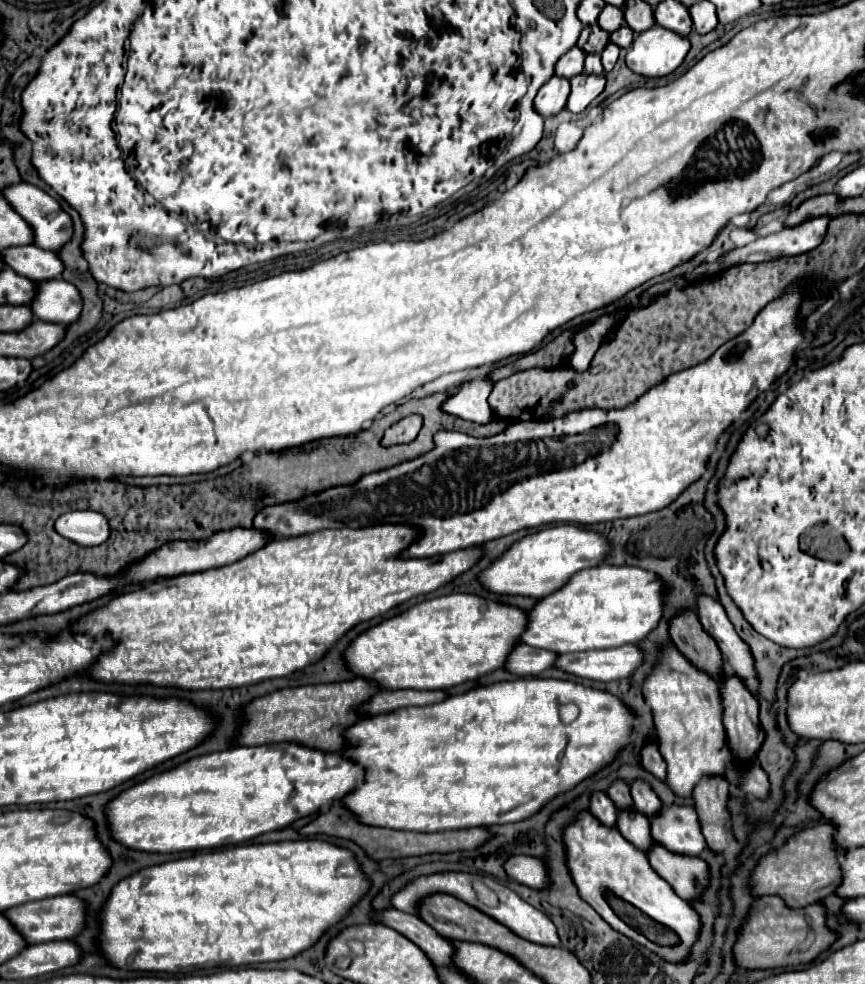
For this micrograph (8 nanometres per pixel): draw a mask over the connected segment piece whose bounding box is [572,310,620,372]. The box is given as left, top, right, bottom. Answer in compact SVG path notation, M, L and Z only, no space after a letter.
M616 310L594 318L590 324L586 324L586 328L574 332L574 336L572 336L572 342L576 348L572 354L572 368L574 370L584 372L590 366L594 352L604 342L604 336L608 336L608 328L612 328L612 324L616 324L616 328L620 326L620 322L614 318L616 318Z

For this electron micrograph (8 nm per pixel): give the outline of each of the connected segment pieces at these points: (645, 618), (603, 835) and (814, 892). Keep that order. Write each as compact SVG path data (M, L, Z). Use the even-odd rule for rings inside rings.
M596 566L584 572L576 572L568 584L546 598L540 598L528 612L528 624L524 634L520 634L518 644L528 644L532 648L550 650L554 654L586 652L600 648L618 648L620 644L634 644L642 640L648 632L658 626L662 614L662 582L652 574L636 566Z
M588 810L578 812L576 820L572 820L562 830L562 840L564 840L564 848L566 848L568 872L572 872L572 880L576 884L580 896L612 928L616 928L624 936L632 938L634 942L644 944L646 948L654 950L656 954L660 954L662 958L666 958L670 962L682 962L686 958L688 948L698 938L700 918L686 900L680 900L680 896L676 896L676 892L672 892L672 888L666 880L660 880L660 876L656 876L656 872L652 872L652 866L648 864L644 850L634 848L628 840L624 840L624 836L620 836L620 832L616 828L608 828L608 826L600 824ZM606 892L616 894L618 898L630 902L632 906L636 906L638 910L648 914L652 920L656 920L656 922L664 924L666 928L670 928L672 932L676 932L676 936L680 938L680 944L678 946L658 946L658 944L652 944L646 936L642 936L634 928L628 928L628 924L624 924L614 914L610 904L606 902Z
M818 824L800 830L798 834L788 838L782 848L770 850L758 860L756 868L750 874L750 894L754 898L766 894L780 896L784 898L788 908L806 908L832 894L836 884L840 884L838 858L844 856L844 852L834 848L834 834L836 830L832 824Z

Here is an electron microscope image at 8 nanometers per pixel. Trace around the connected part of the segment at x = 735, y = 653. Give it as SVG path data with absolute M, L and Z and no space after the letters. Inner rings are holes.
M700 596L700 600L696 600L696 604L698 604L698 618L700 618L704 630L716 640L716 644L724 656L726 672L740 676L744 680L744 684L750 688L750 692L756 694L760 684L756 680L750 648L732 628L732 622L728 620L722 604L718 600L712 600L712 596Z

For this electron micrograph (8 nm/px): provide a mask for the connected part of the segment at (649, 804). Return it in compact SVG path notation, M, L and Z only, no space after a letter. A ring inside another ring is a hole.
M642 778L634 780L630 784L630 792L632 792L632 800L634 800L636 810L642 812L642 814L646 814L648 818L654 816L662 808L660 798L656 796L656 792L652 790L652 786L646 780L642 780Z

